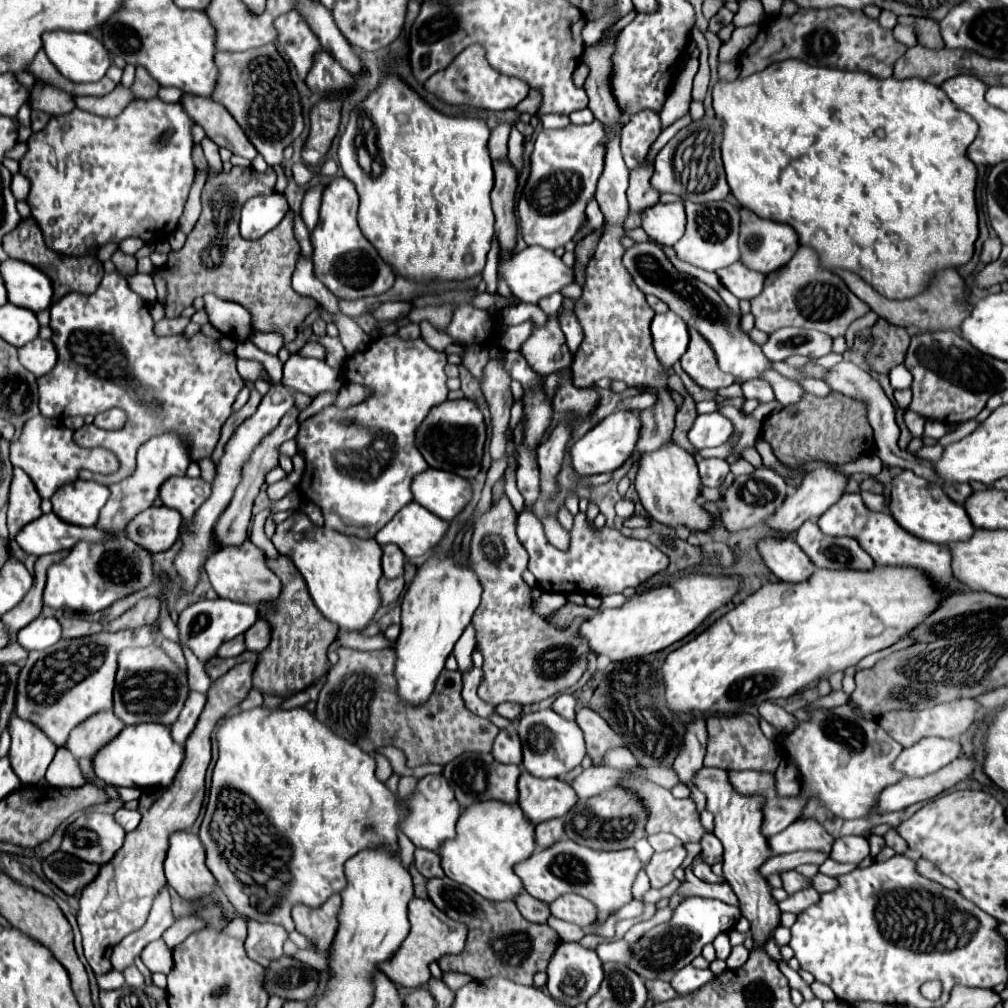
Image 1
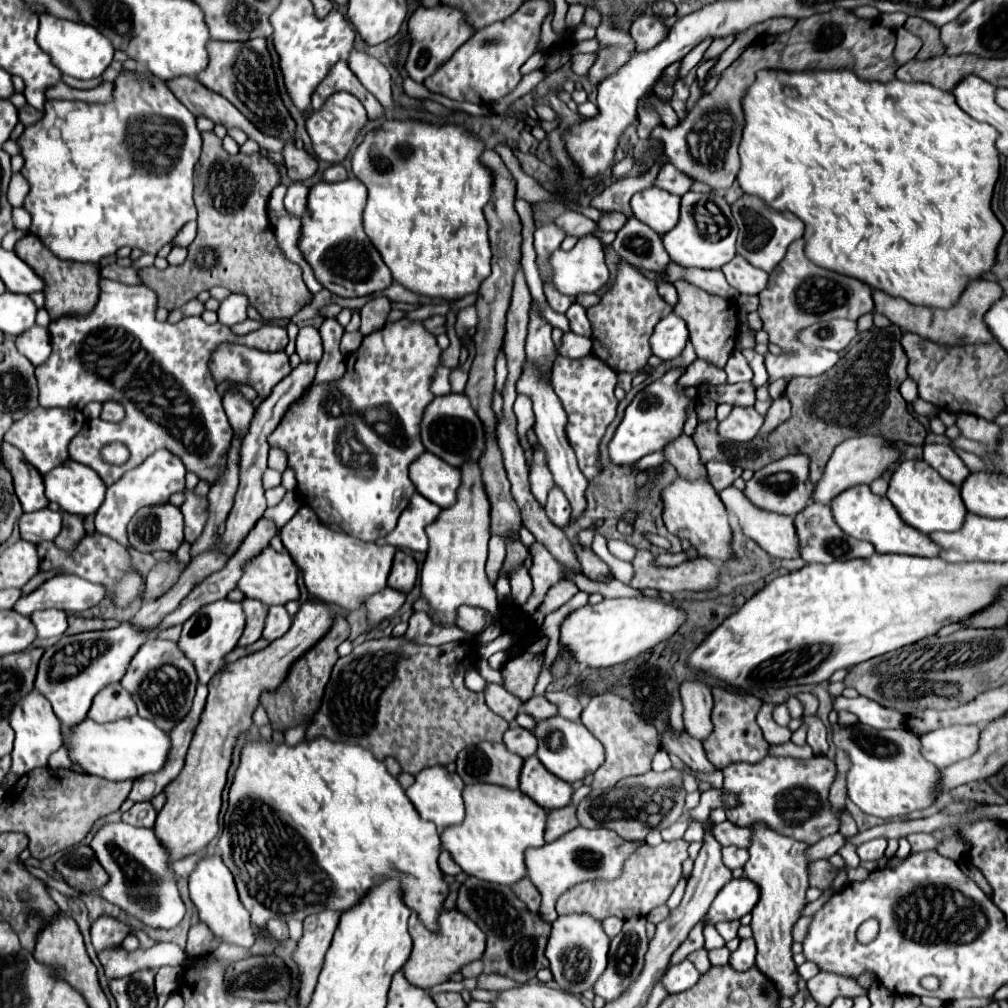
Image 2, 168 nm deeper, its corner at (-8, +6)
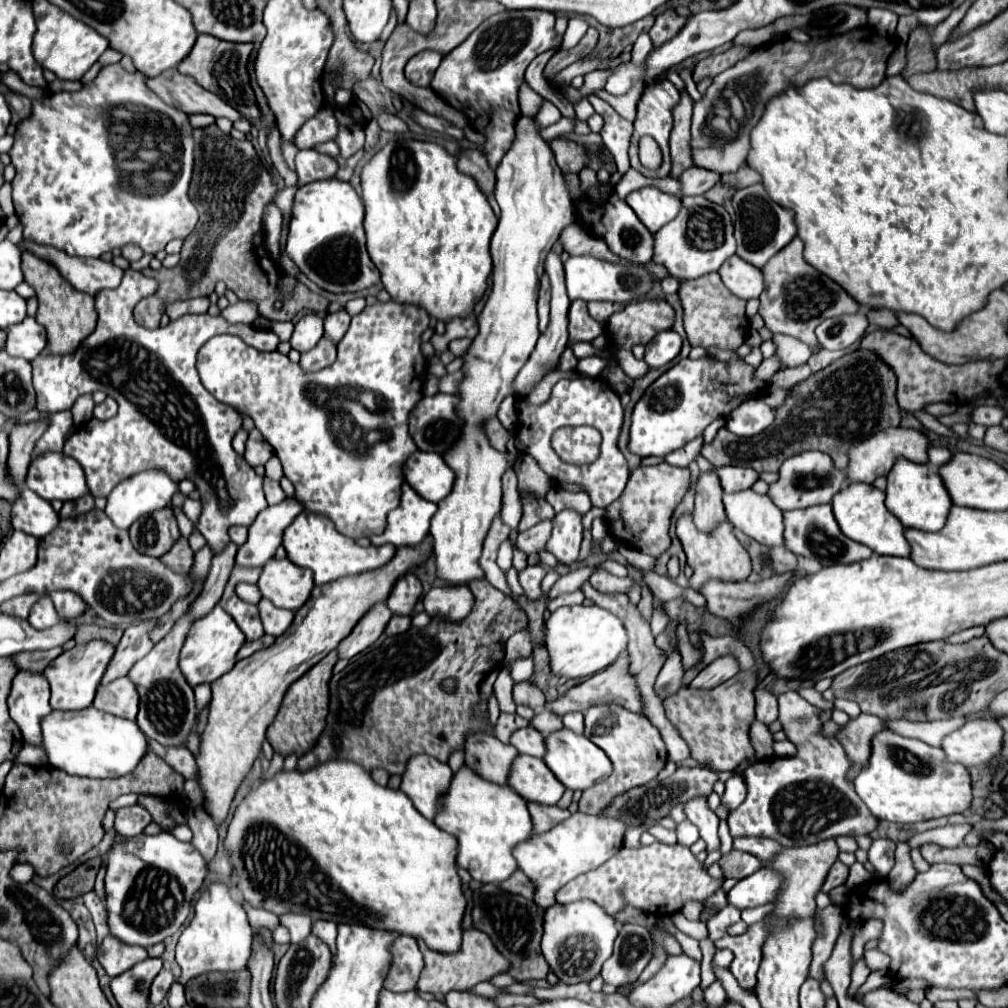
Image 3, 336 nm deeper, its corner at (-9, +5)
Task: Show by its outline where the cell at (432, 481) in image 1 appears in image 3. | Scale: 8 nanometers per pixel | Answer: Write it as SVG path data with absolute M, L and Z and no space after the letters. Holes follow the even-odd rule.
M415 451L405 467L405 481L421 493L421 497L439 503L445 499L455 483L455 473L449 469L449 465L443 461L441 455L437 453L425 453L425 451Z

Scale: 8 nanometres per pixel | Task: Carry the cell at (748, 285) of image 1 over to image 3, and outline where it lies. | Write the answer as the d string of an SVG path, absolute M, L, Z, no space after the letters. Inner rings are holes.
M737 255L729 257L721 269L719 269L719 275L723 279L723 283L727 285L727 289L741 297L741 299L753 299L753 297L759 297L761 291L763 291L763 273L749 265L747 261L741 261Z

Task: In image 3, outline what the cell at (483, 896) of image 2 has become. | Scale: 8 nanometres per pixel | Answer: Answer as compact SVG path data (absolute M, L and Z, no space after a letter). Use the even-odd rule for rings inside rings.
M489 883L473 891L473 925L493 939L497 951L511 963L507 973L519 983L531 979L545 979L545 975L549 973L549 965L539 947L543 937L543 915L545 913L535 905L535 901L507 893L499 885Z

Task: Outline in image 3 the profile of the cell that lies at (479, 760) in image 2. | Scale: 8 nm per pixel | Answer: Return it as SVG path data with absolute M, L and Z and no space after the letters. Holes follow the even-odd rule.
M469 735L465 743L465 767L497 785L507 783L517 755L513 745L501 743L491 735Z

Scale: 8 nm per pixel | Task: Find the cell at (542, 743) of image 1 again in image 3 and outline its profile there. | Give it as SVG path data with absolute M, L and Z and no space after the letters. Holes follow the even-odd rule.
M559 729L559 731L553 731L551 735L545 737L545 747L547 747L547 753L543 757L545 765L557 775L557 779L571 791L583 791L587 789L589 785L595 785L597 781L609 777L611 773L611 761L609 757L605 755L603 749L599 749L593 741L589 741L585 735L579 735L579 733L573 733L569 729Z

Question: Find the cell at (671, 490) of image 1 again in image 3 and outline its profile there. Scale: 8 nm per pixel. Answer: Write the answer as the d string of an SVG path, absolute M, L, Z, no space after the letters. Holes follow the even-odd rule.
M685 513L677 521L675 533L683 545L683 551L687 555L687 563L693 567L693 577L689 579L693 589L699 589L705 581L709 581L709 577L719 577L721 581L743 581L749 577L751 557L743 549L739 539L733 535L733 525L729 521L721 521L715 525L715 529L711 533L705 533L695 527L693 513Z

